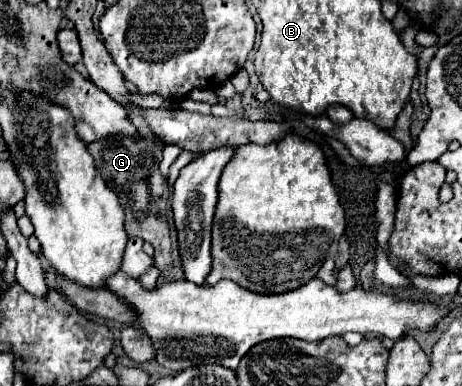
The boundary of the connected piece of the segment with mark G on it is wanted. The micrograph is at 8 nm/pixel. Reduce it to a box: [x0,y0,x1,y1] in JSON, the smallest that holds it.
[87,136,173,276]

